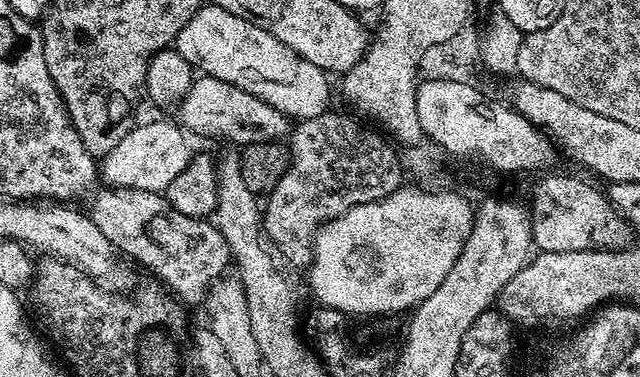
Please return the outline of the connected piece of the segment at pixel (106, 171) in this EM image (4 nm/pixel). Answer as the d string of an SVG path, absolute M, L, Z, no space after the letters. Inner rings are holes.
M153 120L150 124L138 123L115 150L106 155L99 164L99 176L106 185L115 188L133 188L136 192L164 193L169 182L174 181L191 159L191 151L185 145L186 137L176 123Z

